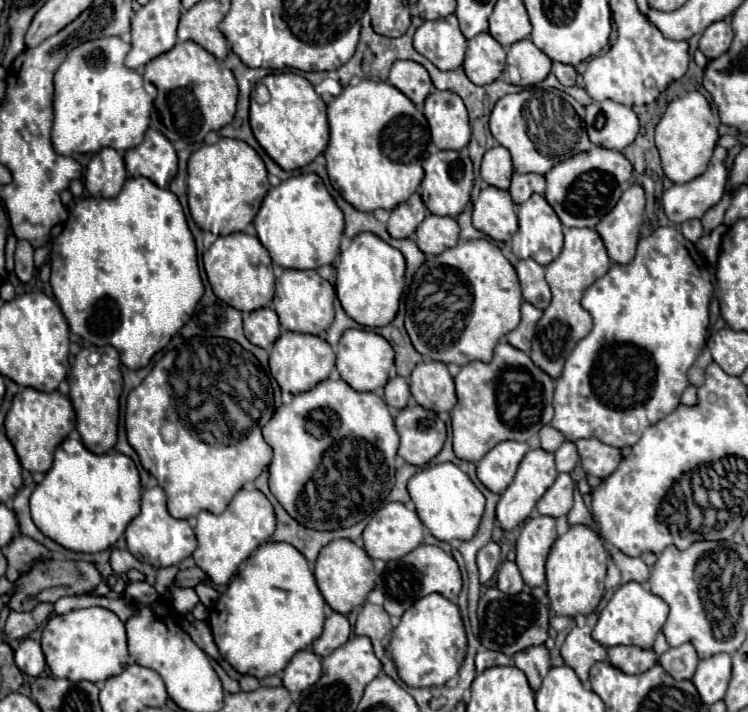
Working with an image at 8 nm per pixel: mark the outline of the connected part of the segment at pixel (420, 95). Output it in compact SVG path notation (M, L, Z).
M397 60L391 66L391 72L389 72L387 80L399 92L403 92L405 96L409 96L409 100L413 100L413 104L421 104L421 106L425 102L425 96L433 88L427 70L421 64L411 62L411 60Z

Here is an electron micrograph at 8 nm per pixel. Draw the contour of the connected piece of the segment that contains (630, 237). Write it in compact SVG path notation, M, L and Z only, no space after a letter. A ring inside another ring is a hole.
M633 184L621 194L615 208L605 214L595 226L613 262L629 264L633 260L639 242L639 230L643 224L643 210L643 188L639 184Z

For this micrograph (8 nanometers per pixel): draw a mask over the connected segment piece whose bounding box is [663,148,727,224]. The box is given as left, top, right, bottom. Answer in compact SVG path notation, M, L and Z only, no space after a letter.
M717 148L707 172L687 184L673 184L663 194L663 210L673 224L683 224L693 218L701 218L711 206L715 206L727 186L727 168L723 164L727 152Z

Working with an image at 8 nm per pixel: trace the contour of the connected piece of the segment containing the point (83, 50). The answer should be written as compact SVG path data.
M117 36L91 40L73 48L67 60L59 66L53 80L55 82L55 102L53 102L55 120L53 120L53 130L51 130L51 138L53 138L53 146L57 154L63 154L63 156L93 154L93 152L99 152L101 148L113 148L119 154L123 154L125 150L141 144L143 134L149 126L149 116L154 108L157 89L153 84L146 83L135 70L125 68L123 60L129 48L131 46Z

